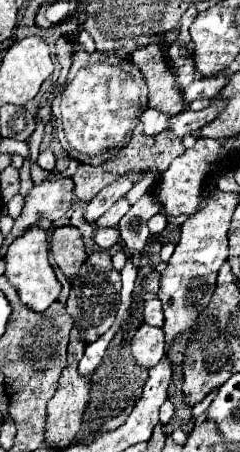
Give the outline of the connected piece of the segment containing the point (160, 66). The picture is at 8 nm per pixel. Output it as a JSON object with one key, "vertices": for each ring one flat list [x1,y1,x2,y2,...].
{"vertices":[[161,37,151,39,149,45,133,51,131,61,143,71,143,77,147,81,149,107,177,115,185,109,183,89,177,85,175,73,169,69,161,43]]}

